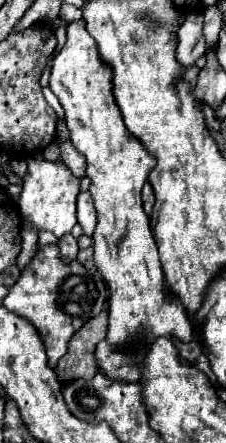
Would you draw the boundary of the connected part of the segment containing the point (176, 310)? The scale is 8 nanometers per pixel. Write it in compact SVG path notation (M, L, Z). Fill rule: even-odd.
M85 20L69 22L67 44L53 60L49 88L65 108L65 122L71 132L71 142L75 150L87 160L87 176L91 178L89 192L97 208L97 228L93 232L93 250L95 250L93 262L97 266L97 272L105 278L109 286L109 300L107 300L109 314L107 314L105 340L115 348L123 348L123 352L127 352L127 348L133 348L129 344L137 344L137 340L143 340L145 346L141 348L141 352L147 352L151 342L155 342L159 336L179 340L183 344L191 342L193 324L179 298L165 288L165 276L159 262L157 244L149 228L149 216L143 212L143 204L141 204L141 188L147 182L147 176L153 170L155 160L153 156L149 156L145 146L125 128L121 112L113 100L111 72L105 68L105 64L101 64L101 58L97 56L97 44L93 36L89 36L85 28Z

